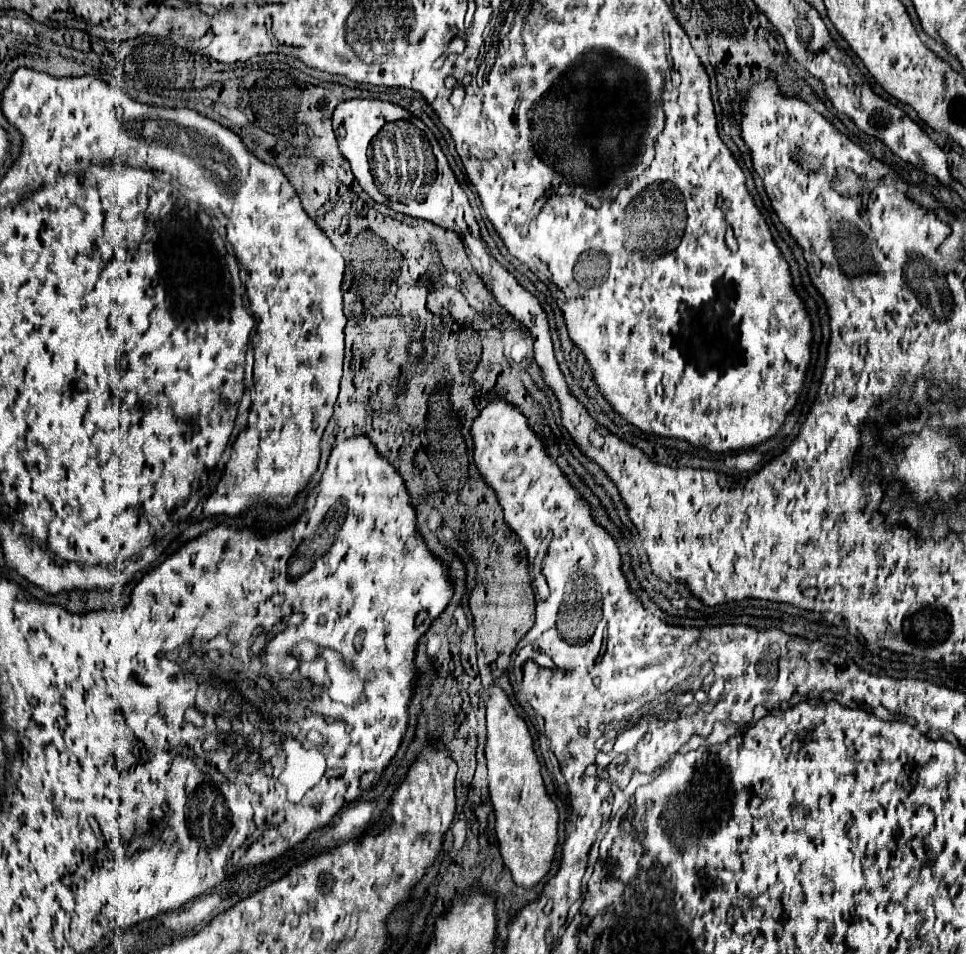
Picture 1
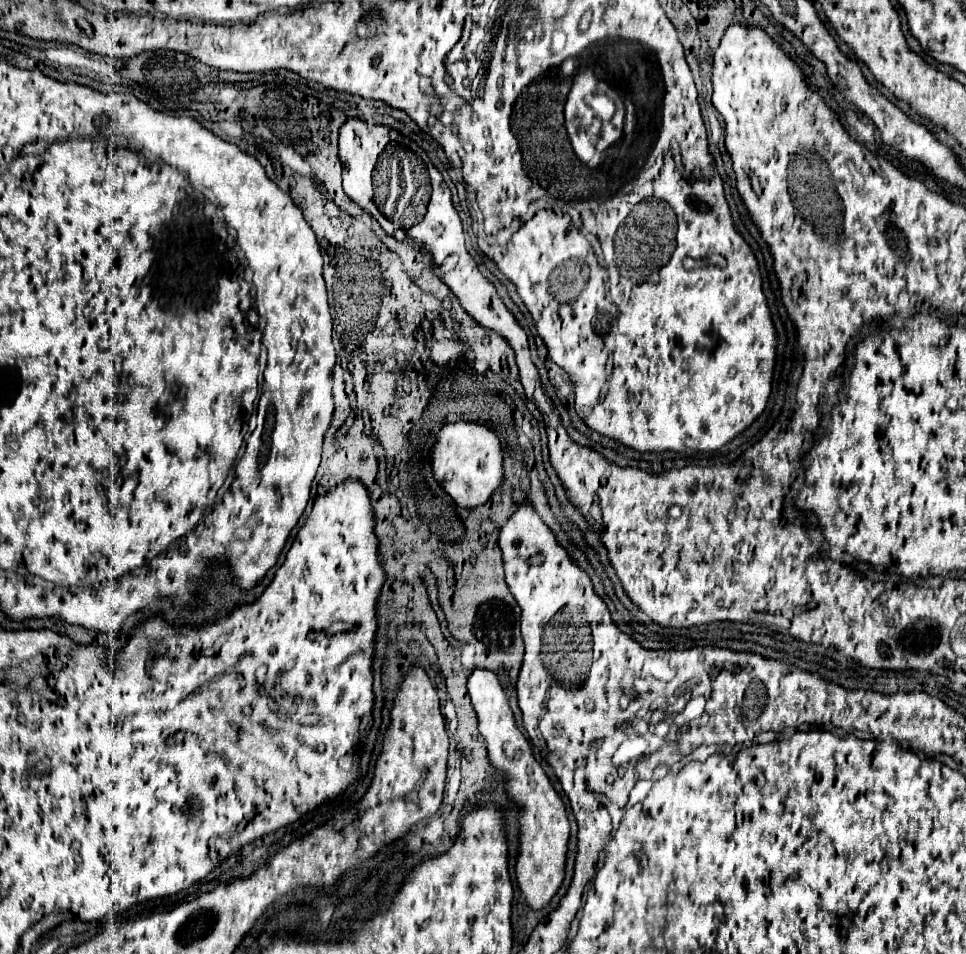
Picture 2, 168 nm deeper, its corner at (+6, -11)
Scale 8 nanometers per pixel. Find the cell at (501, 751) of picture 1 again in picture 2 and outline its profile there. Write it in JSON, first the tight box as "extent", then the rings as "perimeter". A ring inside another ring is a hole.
{"extent":[468,668,570,910],"perimeter":[[[474,668],[468,676],[468,692],[470,692],[470,698],[472,698],[472,706],[478,714],[480,734],[484,736],[486,746],[488,746],[490,764],[494,768],[506,772],[506,776],[508,776],[508,796],[510,796],[512,802],[522,806],[522,814],[520,814],[522,836],[520,836],[520,852],[518,852],[518,858],[516,858],[516,878],[518,878],[518,886],[520,886],[522,894],[526,896],[528,906],[532,910],[540,910],[540,908],[550,904],[550,900],[556,896],[556,892],[560,890],[562,880],[566,876],[566,856],[568,856],[568,840],[570,840],[570,822],[568,822],[568,816],[566,816],[566,806],[564,806],[562,798],[558,796],[558,792],[554,790],[554,786],[550,784],[550,778],[546,776],[542,766],[536,762],[530,742],[518,730],[512,708],[508,704],[508,696],[504,694],[504,690],[500,686],[498,676],[488,668]]]}

